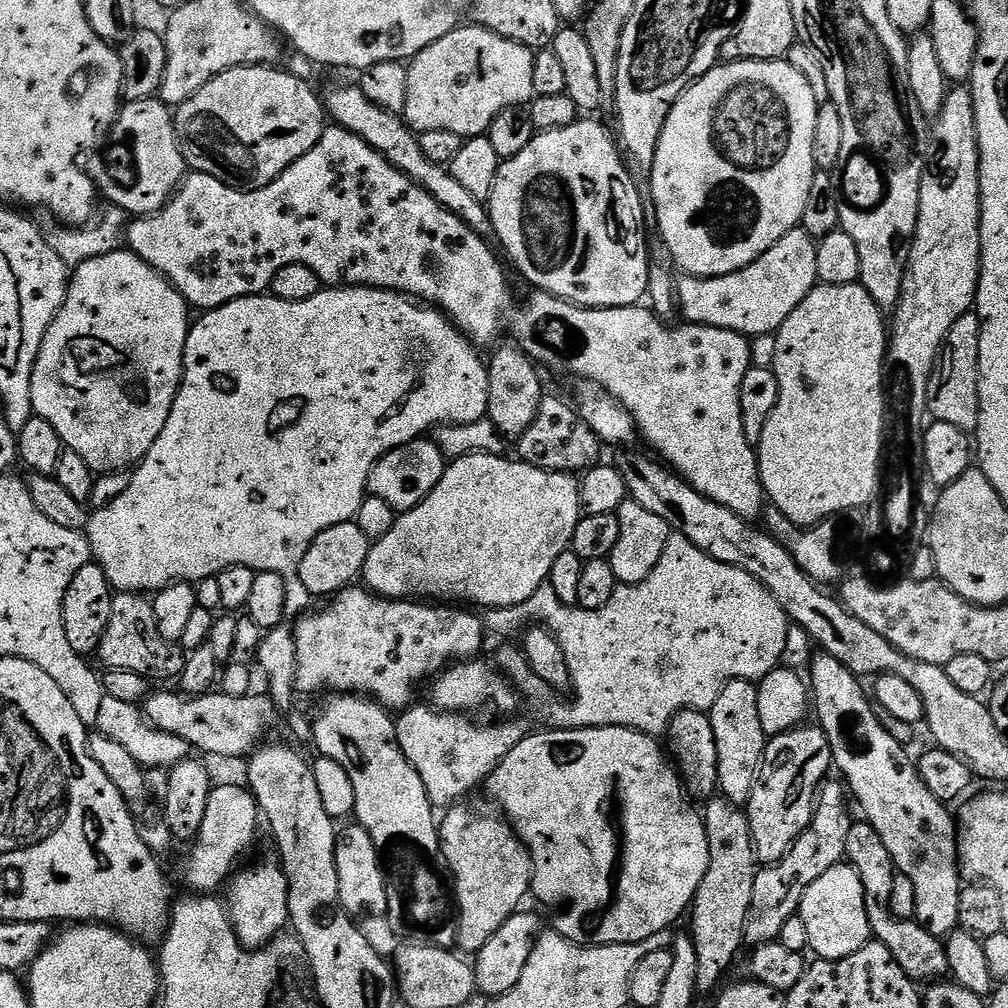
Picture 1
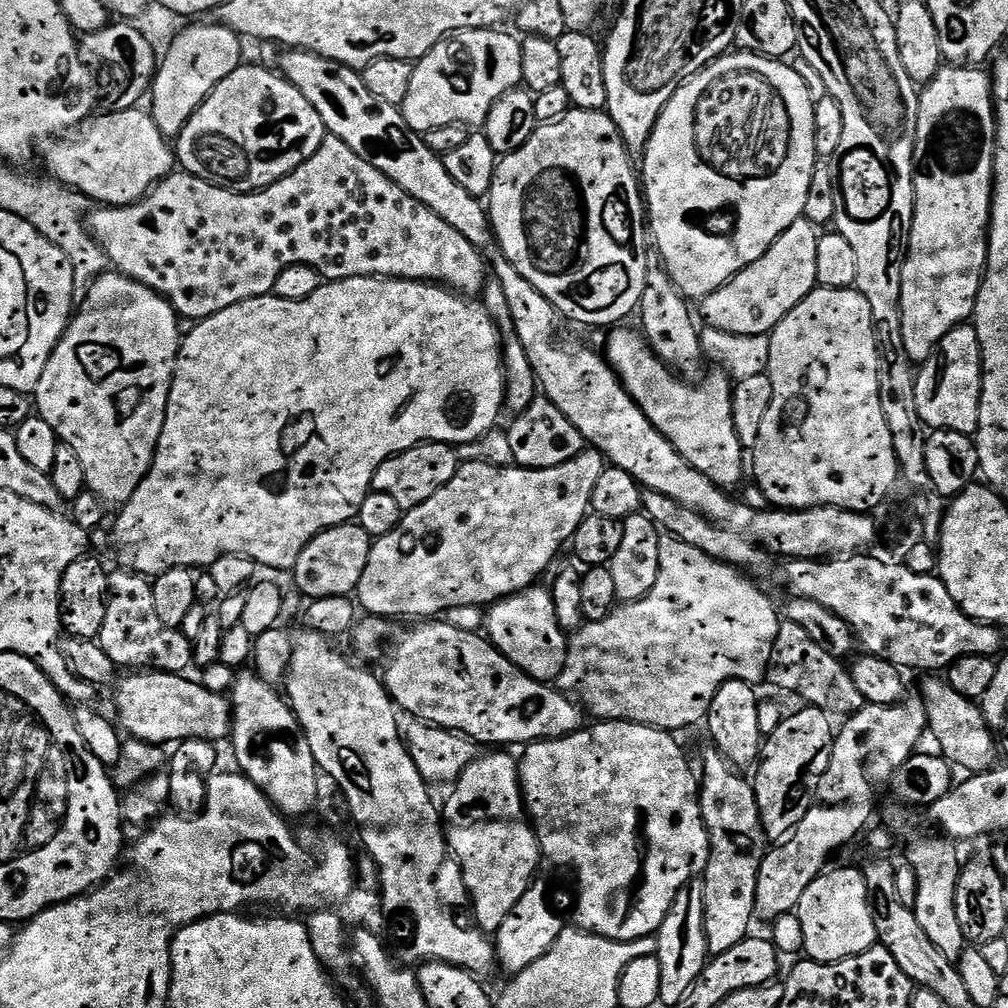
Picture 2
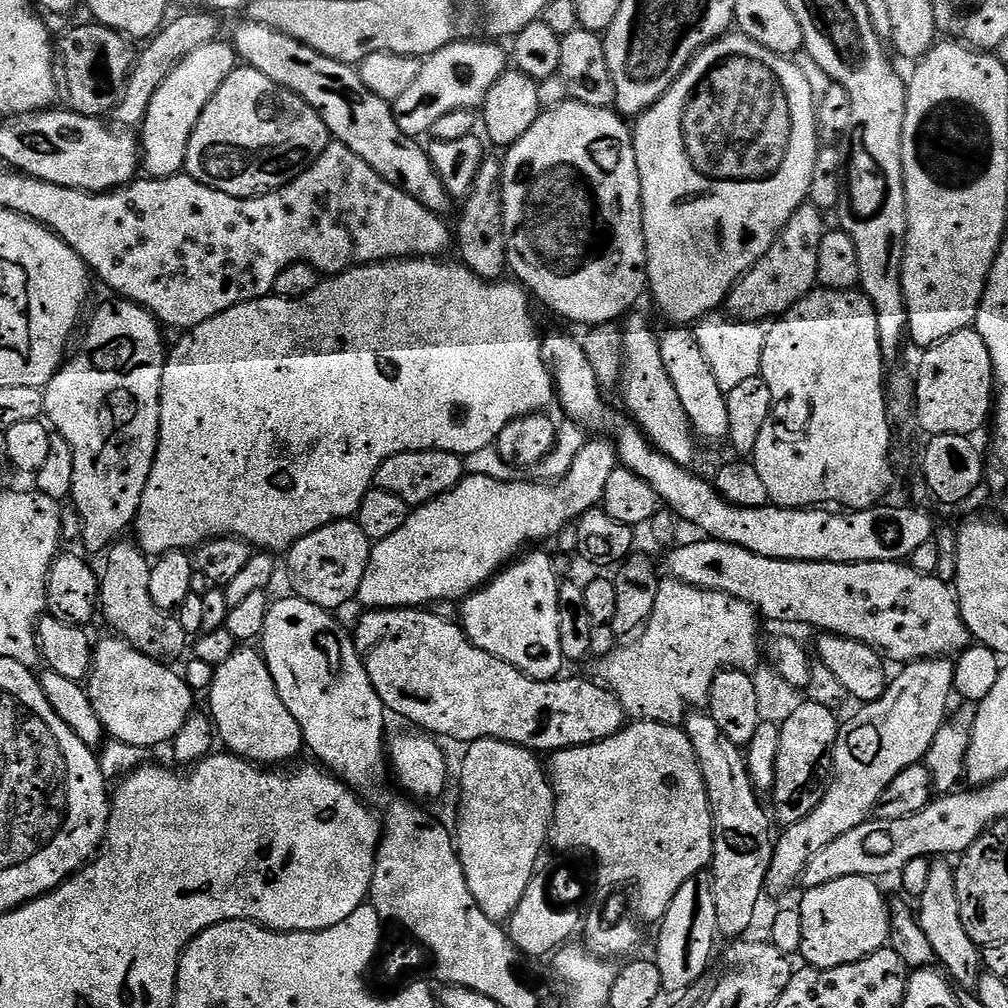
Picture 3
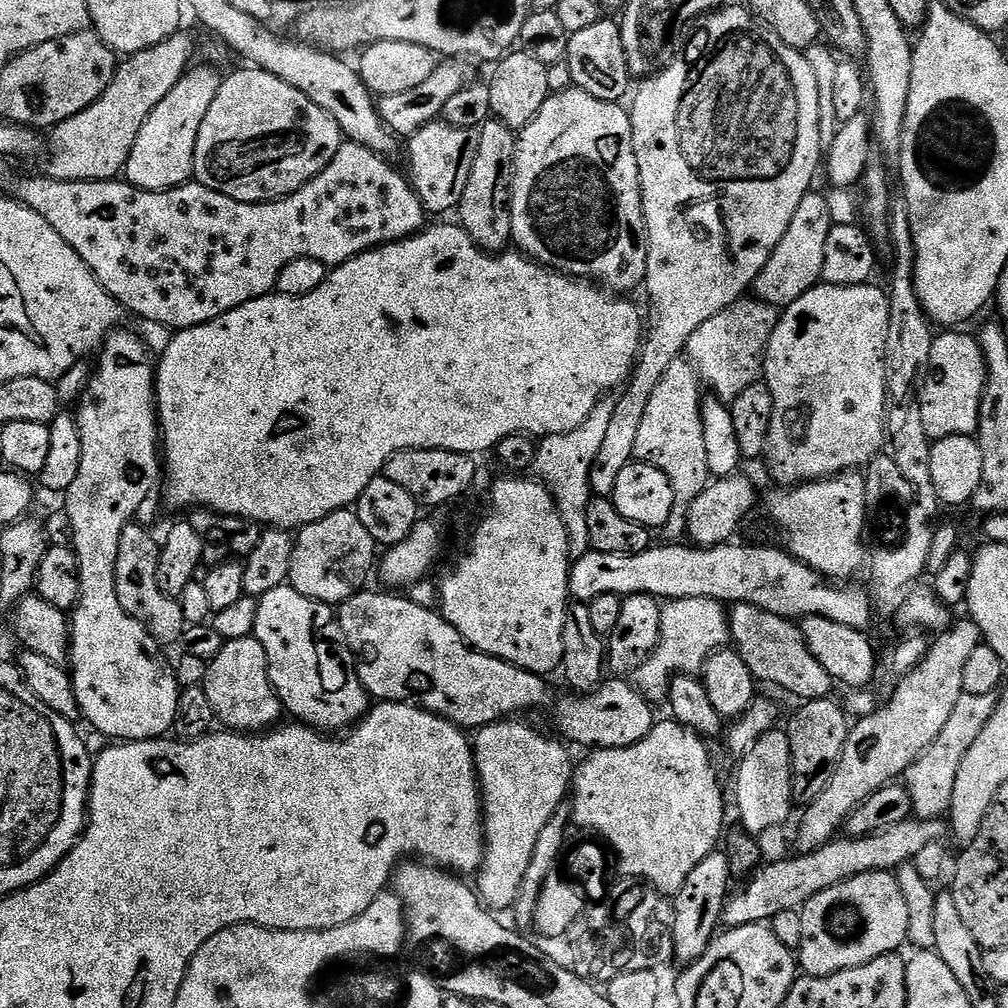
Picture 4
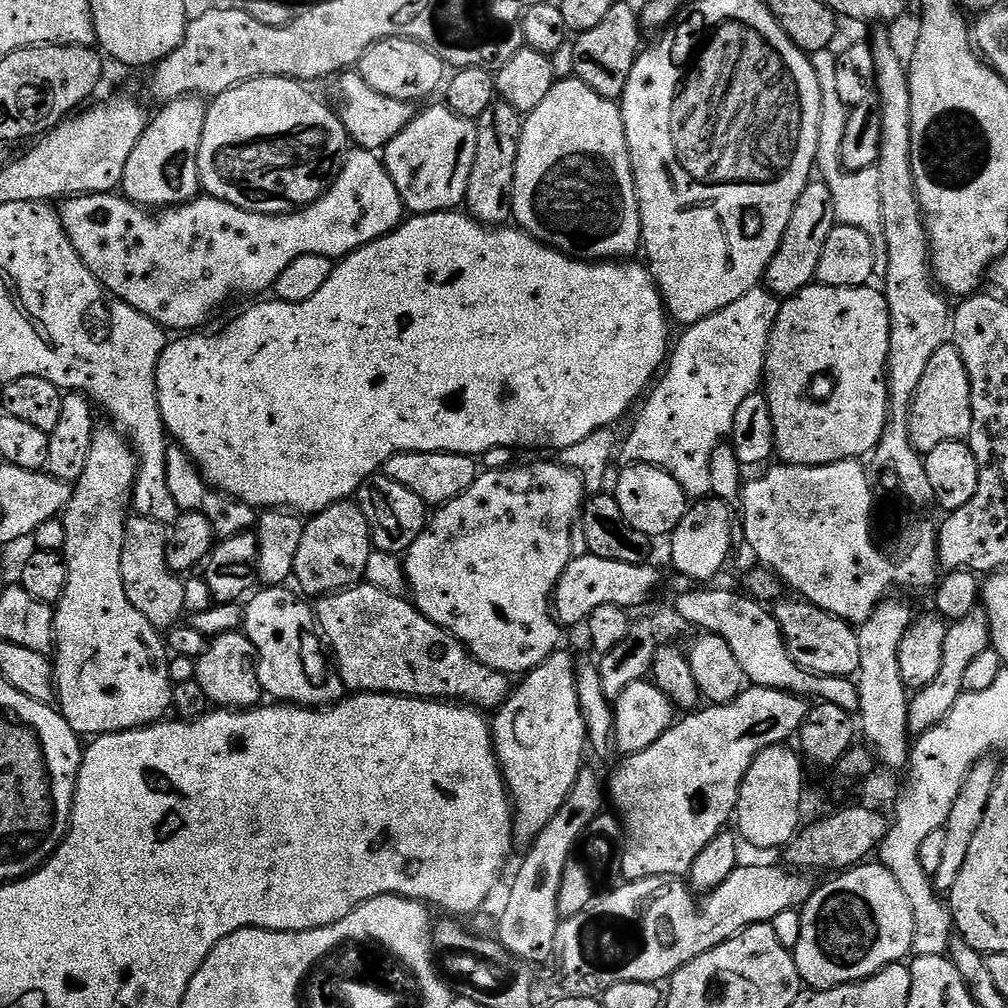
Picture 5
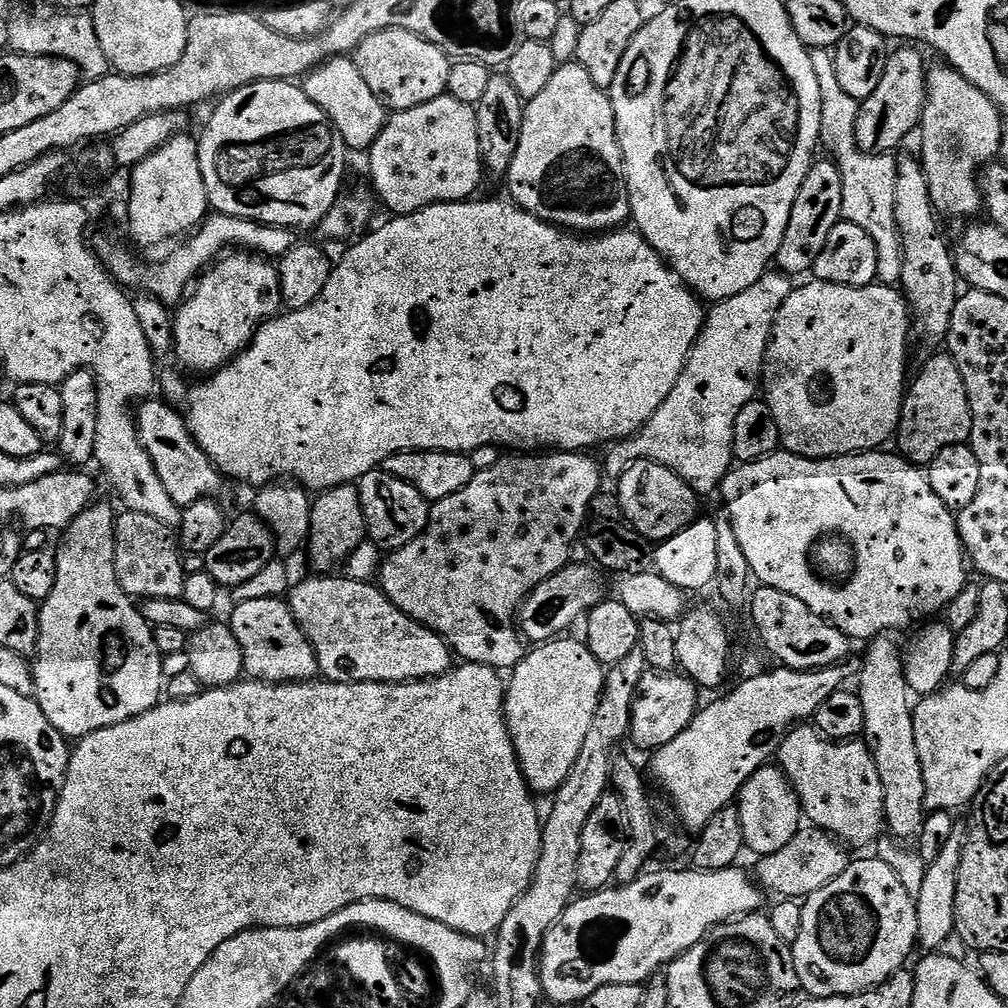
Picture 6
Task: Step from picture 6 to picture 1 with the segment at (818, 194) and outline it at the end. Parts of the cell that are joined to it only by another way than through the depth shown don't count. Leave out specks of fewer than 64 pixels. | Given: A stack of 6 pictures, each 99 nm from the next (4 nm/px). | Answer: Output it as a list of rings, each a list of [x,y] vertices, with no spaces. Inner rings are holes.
[[[797,226],[742,270],[725,276],[684,276],[674,284],[678,312],[689,324],[725,328],[749,338],[771,337],[818,283],[816,246],[814,237]]]

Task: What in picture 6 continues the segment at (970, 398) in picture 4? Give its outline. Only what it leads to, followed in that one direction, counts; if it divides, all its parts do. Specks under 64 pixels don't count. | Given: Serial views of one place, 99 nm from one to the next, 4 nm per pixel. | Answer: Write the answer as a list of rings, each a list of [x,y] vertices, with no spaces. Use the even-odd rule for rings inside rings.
[[[947,354],[932,356],[925,362],[924,369],[917,376],[915,373],[914,379],[907,385],[904,393],[904,405],[900,411],[900,427],[897,428],[894,437],[894,444],[900,447],[897,448],[899,455],[917,466],[927,466],[932,463],[934,457],[942,454],[942,450],[946,450],[946,446],[968,444],[971,438],[972,411],[966,394],[966,382],[962,382],[962,374],[951,356]]]

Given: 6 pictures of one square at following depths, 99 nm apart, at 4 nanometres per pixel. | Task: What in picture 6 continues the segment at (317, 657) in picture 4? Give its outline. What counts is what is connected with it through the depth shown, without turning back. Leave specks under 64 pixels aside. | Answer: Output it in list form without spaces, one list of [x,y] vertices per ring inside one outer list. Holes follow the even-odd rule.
[[[257,598],[254,602],[239,602],[235,607],[232,620],[230,619],[230,627],[234,638],[238,638],[238,646],[242,646],[244,670],[251,679],[265,680],[267,684],[295,684],[317,679],[320,663],[316,652],[306,638],[302,626],[298,626],[287,599]]]

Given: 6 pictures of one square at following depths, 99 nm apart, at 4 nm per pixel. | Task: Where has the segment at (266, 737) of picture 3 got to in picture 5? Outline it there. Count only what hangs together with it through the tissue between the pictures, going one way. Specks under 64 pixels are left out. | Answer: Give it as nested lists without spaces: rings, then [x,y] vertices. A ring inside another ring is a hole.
[[[243,631],[222,633],[211,637],[201,656],[196,657],[196,681],[206,690],[209,705],[220,710],[255,708],[261,703],[262,689],[258,682],[256,651]]]

